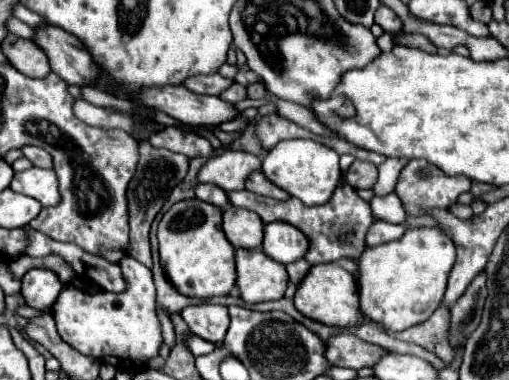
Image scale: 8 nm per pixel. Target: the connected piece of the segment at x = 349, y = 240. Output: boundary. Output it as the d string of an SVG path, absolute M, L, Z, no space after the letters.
M346 183L338 185L334 195L320 207L306 207L304 203L300 203L294 197L290 201L276 201L276 199L260 197L260 195L248 193L248 191L234 191L234 193L228 193L228 197L230 197L230 203L234 207L258 213L264 223L286 221L286 223L294 225L296 229L300 229L310 241L310 247L308 247L308 251L304 255L304 259L310 265L330 263L330 261L338 261L338 259L344 259L344 257L350 257L350 259L356 261L360 257L360 253L366 249L366 233L368 233L368 229L378 221L372 215L370 203L360 199L358 193Z

